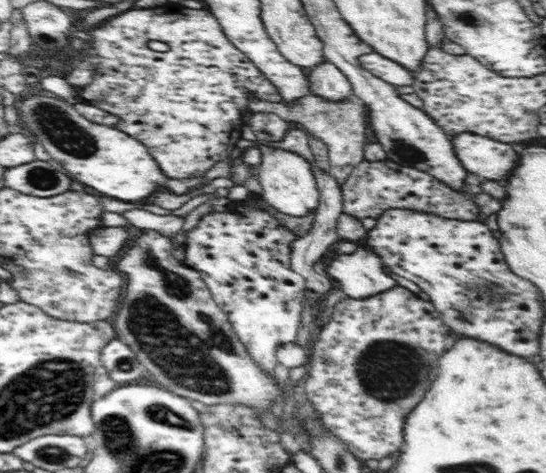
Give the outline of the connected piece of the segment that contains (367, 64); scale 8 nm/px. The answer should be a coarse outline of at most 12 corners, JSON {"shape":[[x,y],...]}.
{"shape":[[368,53],[358,57],[363,69],[397,85],[412,85],[415,75],[398,63]]}

